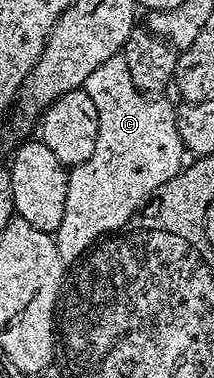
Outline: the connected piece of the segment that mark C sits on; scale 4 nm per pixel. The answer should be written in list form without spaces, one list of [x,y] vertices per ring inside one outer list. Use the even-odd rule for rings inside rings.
[[[122,55],[105,59],[83,85],[83,90],[97,107],[97,147],[85,163],[74,166],[67,175],[67,198],[61,227],[54,234],[55,246],[65,263],[78,262],[83,254],[104,235],[110,235],[126,226],[162,185],[169,183],[185,164],[183,140],[177,131],[176,106],[163,101],[162,96],[142,93],[133,87],[129,67]]]

